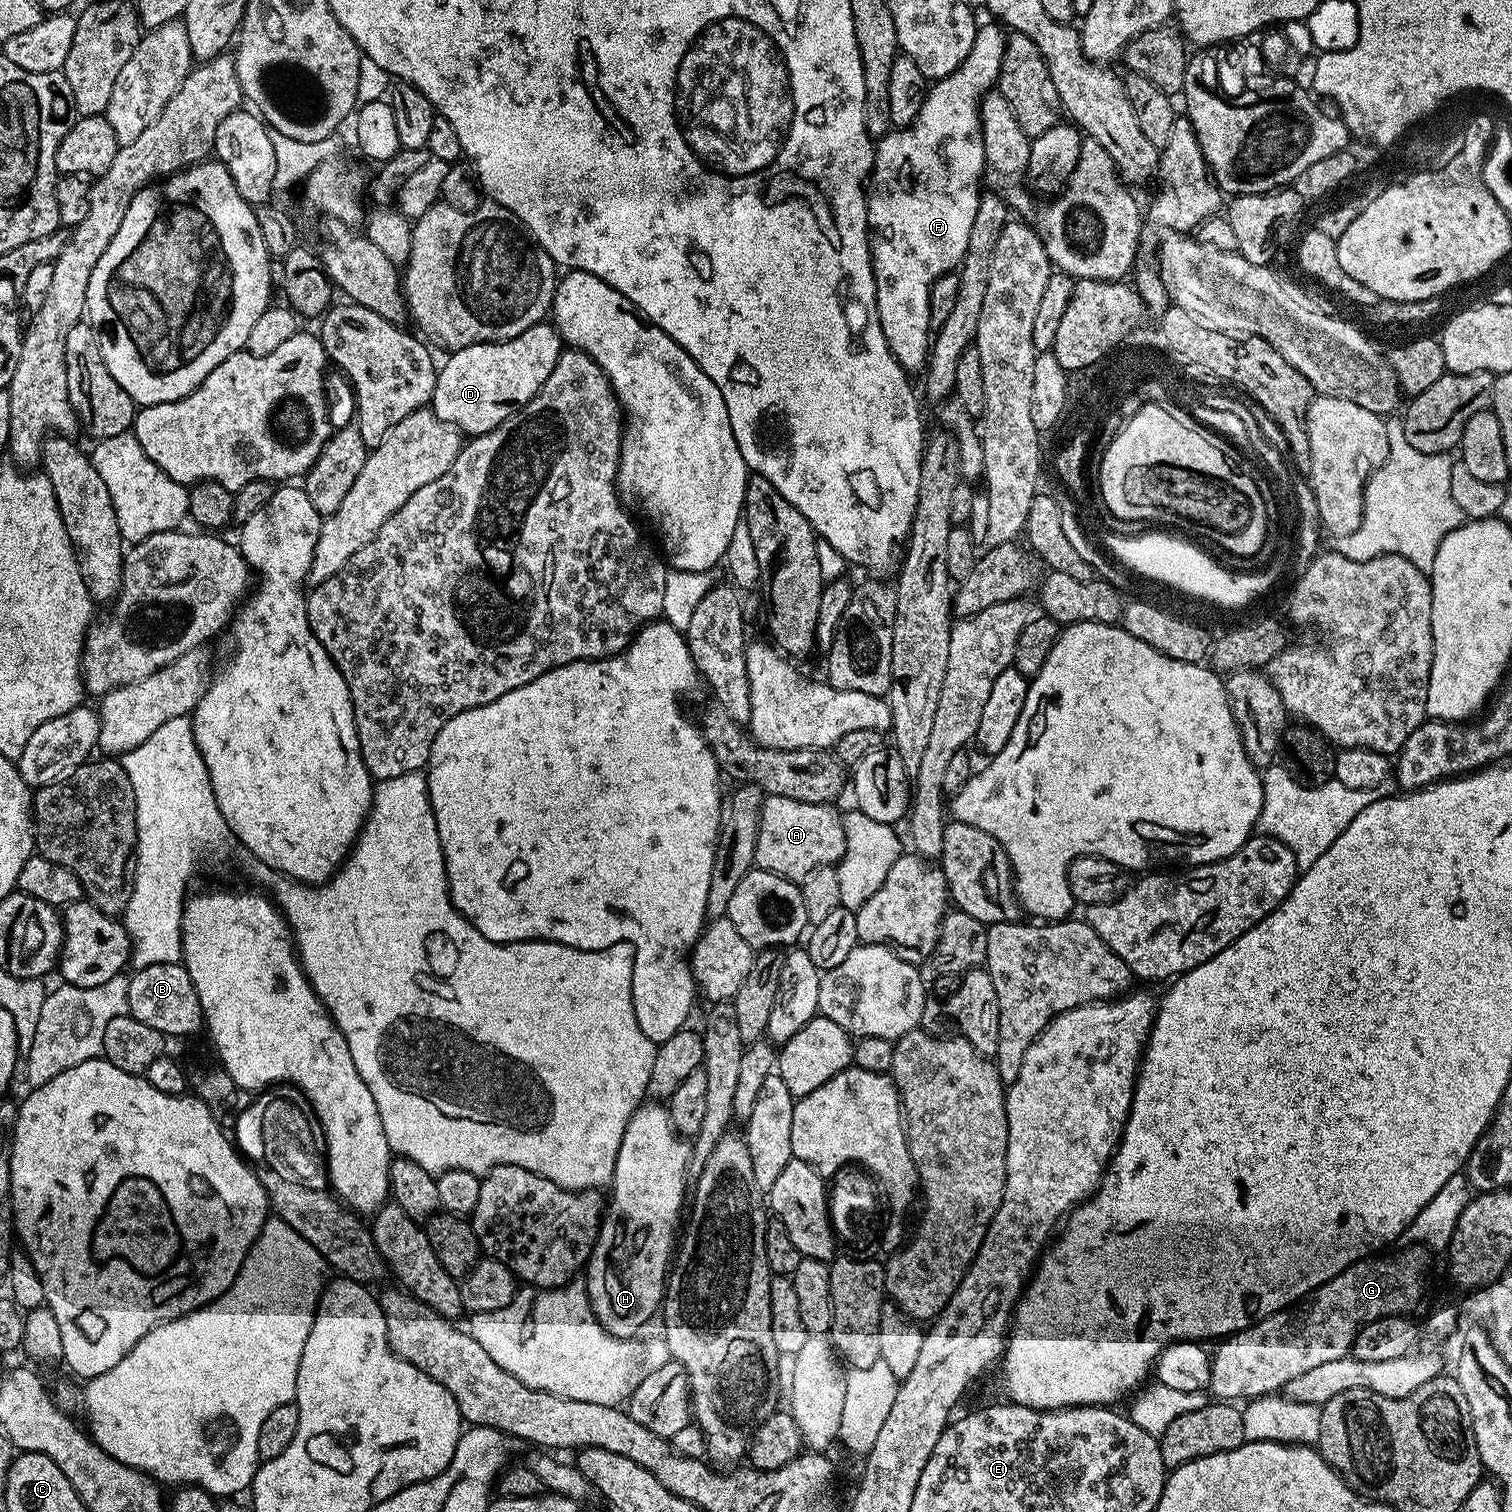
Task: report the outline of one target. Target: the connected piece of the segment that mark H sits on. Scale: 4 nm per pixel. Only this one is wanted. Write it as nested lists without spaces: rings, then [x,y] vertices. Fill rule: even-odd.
[[[660,1102],[641,1103],[622,1134],[622,1146],[618,1146],[618,1158],[610,1185],[612,1200],[610,1196],[604,1218],[600,1221],[600,1233],[596,1236],[586,1265],[586,1287],[588,1301],[592,1303],[592,1313],[610,1334],[635,1337],[639,1333],[636,1331],[655,1312],[657,1315],[661,1307],[670,1261],[674,1256],[674,1245],[678,1240],[678,1225],[686,1208],[684,1183],[688,1184],[690,1180],[687,1172],[690,1156],[689,1141],[672,1129],[667,1107]]]

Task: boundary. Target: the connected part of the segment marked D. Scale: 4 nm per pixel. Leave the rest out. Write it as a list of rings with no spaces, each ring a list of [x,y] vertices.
[[[541,322],[509,340],[475,344],[453,352],[445,364],[439,365],[430,401],[432,413],[442,422],[453,424],[465,437],[486,434],[536,397],[542,382],[550,378],[561,351],[562,341],[555,327]]]

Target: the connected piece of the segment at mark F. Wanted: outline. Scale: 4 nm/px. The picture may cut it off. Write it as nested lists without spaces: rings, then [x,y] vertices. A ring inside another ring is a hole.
[[[981,23],[977,27],[976,41],[970,50],[970,54],[966,54],[962,66],[958,66],[958,70],[954,70],[954,74],[935,81],[929,87],[926,98],[922,102],[922,110],[918,110],[918,118],[914,118],[914,122],[909,124],[907,128],[896,128],[891,132],[887,132],[874,148],[872,174],[866,184],[866,195],[868,198],[868,231],[870,233],[872,269],[874,270],[874,282],[876,283],[878,318],[882,322],[882,334],[886,334],[886,342],[890,346],[894,358],[904,367],[905,372],[909,374],[915,374],[916,371],[919,373],[928,363],[930,333],[933,331],[933,326],[930,322],[930,290],[934,286],[934,282],[938,278],[942,278],[942,274],[959,269],[966,254],[966,246],[970,242],[970,229],[974,223],[974,214],[978,214],[978,202],[982,195],[980,180],[982,184],[986,176],[982,126],[980,125],[980,102],[984,99],[987,92],[993,91],[994,85],[1000,79],[1002,58],[1004,57],[1004,42],[1006,39],[1005,29],[999,23],[988,23],[992,24]]]

